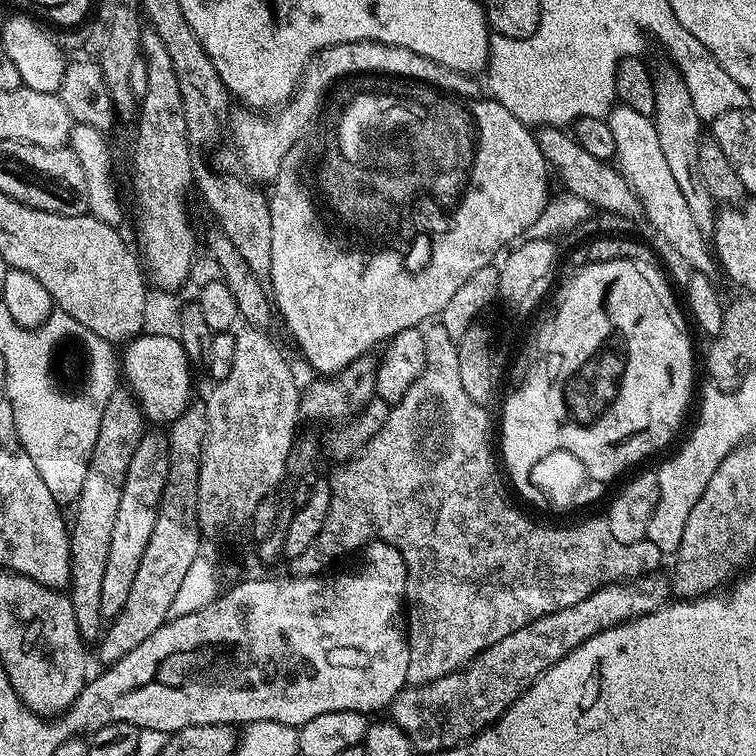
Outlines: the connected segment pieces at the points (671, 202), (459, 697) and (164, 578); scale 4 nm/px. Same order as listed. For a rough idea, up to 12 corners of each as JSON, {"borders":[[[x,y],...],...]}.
{"borders":[[[617,103],[606,119],[615,167],[643,219],[715,277],[709,237],[662,155],[651,116]],[[664,570],[602,586],[405,686],[390,719],[442,754],[602,630],[669,603]],[[208,405],[167,425],[168,473],[154,530],[101,665],[168,623],[197,567]]]}

